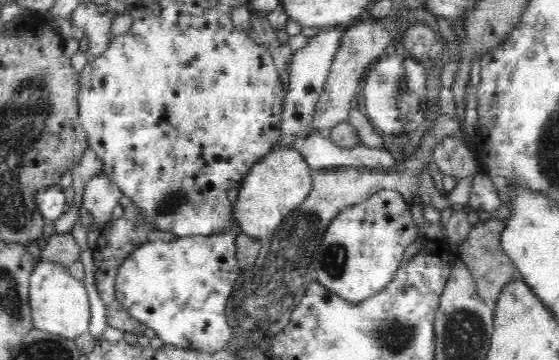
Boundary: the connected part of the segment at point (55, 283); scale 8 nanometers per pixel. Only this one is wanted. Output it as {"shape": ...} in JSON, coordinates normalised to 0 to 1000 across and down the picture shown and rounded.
{"shape":[[[68,731],[52,781],[52,844],[63,911],[134,944],[159,917],[159,819],[152,783],[125,764],[114,739]]]}

